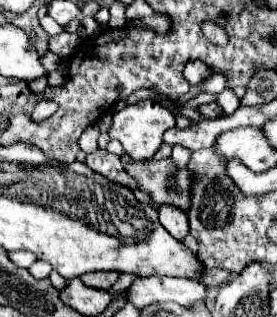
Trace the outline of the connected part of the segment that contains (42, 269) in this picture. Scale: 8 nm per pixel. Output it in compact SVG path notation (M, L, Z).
M37 260L37 262L33 264L33 270L29 270L29 272L33 274L34 278L40 280L48 278L52 269L52 266L47 261Z

